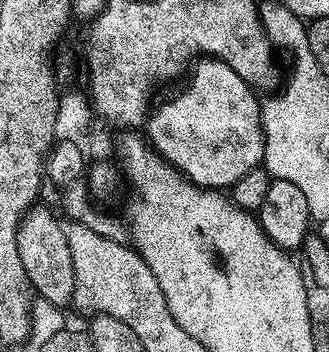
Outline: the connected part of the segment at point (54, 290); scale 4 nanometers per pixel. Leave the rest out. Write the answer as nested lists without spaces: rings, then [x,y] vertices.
[[[42,205],[31,206],[22,217],[22,222],[18,225],[16,248],[33,293],[41,301],[52,304],[55,308],[66,308],[66,305],[71,305],[74,297],[72,252],[68,252],[68,240],[63,223],[58,223],[57,216]]]

